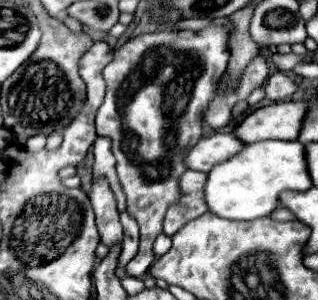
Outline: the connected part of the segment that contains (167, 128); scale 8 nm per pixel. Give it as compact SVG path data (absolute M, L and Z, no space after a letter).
M206 27L202 31L154 31L154 33L144 33L144 35L138 35L130 41L126 41L120 49L114 51L114 61L104 69L104 81L106 81L106 97L104 97L104 103L98 107L98 113L96 113L96 133L98 135L104 135L104 137L110 137L112 139L112 153L116 157L116 169L118 169L118 179L120 179L120 185L126 193L126 211L130 217L134 217L140 225L140 249L138 249L138 255L126 265L126 271L128 275L132 277L142 277L150 265L154 263L154 253L152 253L152 243L154 239L162 233L162 219L164 219L164 213L166 213L166 207L172 205L172 201L176 201L176 197L180 195L180 189L178 189L178 177L180 173L184 173L184 155L186 151L202 137L202 111L206 109L208 101L214 97L214 89L216 89L216 81L220 79L220 75L226 71L226 65L228 65L228 59L230 59L230 53L228 53L228 33L222 29L222 27Z

